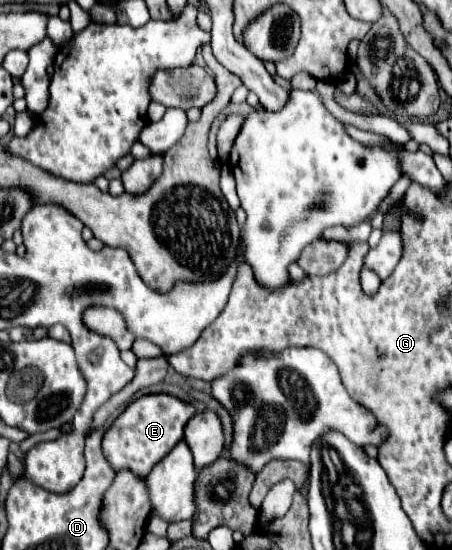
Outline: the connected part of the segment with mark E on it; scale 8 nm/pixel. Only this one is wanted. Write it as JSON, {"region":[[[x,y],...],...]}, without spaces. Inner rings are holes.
{"region":[[[148,394],[134,400],[104,434],[102,450],[114,470],[134,470],[140,478],[148,476],[152,466],[164,458],[182,438],[186,422],[196,414],[192,404],[178,400],[172,394]]]}

